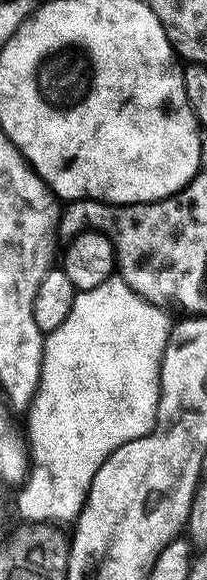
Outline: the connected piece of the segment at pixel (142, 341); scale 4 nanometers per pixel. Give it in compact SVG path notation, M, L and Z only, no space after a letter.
M112 278L101 282L101 286L93 286L93 290L78 293L73 302L73 310L69 310L69 318L57 326L57 330L46 333L43 341L43 365L39 375L39 388L31 400L31 406L26 413L26 442L29 445L30 468L25 485L19 490L19 512L27 522L63 522L74 521L83 504L87 501L87 492L91 488L93 478L113 450L125 446L125 442L133 442L137 438L148 435L155 428L159 418L159 377L163 369L163 356L166 355L171 336L171 324L167 321L168 313L155 304L148 304L139 297L121 278Z

